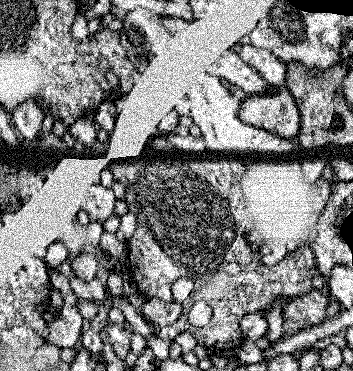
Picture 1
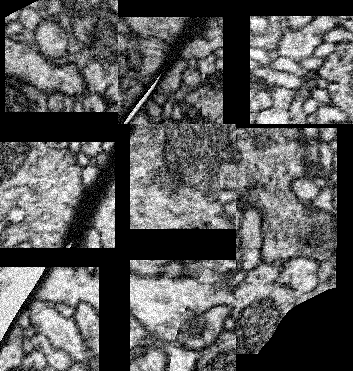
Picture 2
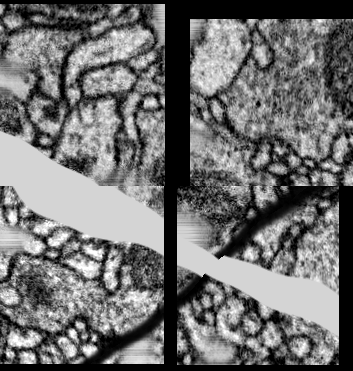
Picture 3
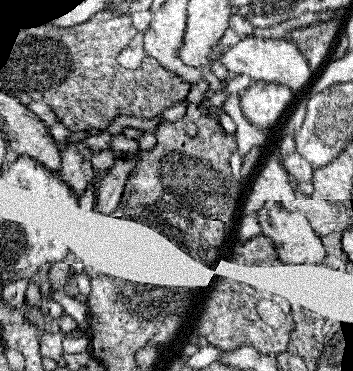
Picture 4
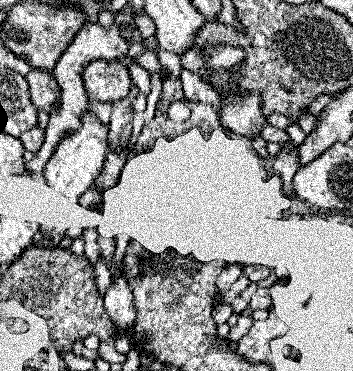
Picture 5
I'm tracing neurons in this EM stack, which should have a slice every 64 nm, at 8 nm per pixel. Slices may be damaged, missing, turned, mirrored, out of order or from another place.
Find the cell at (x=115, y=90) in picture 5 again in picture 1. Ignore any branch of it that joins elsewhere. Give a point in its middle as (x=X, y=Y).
(x=279, y=116)

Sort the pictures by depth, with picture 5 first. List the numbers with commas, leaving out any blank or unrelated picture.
5, 4, 3, 2, 1

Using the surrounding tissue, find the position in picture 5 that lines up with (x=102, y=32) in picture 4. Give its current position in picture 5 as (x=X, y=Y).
(x=261, y=2)

